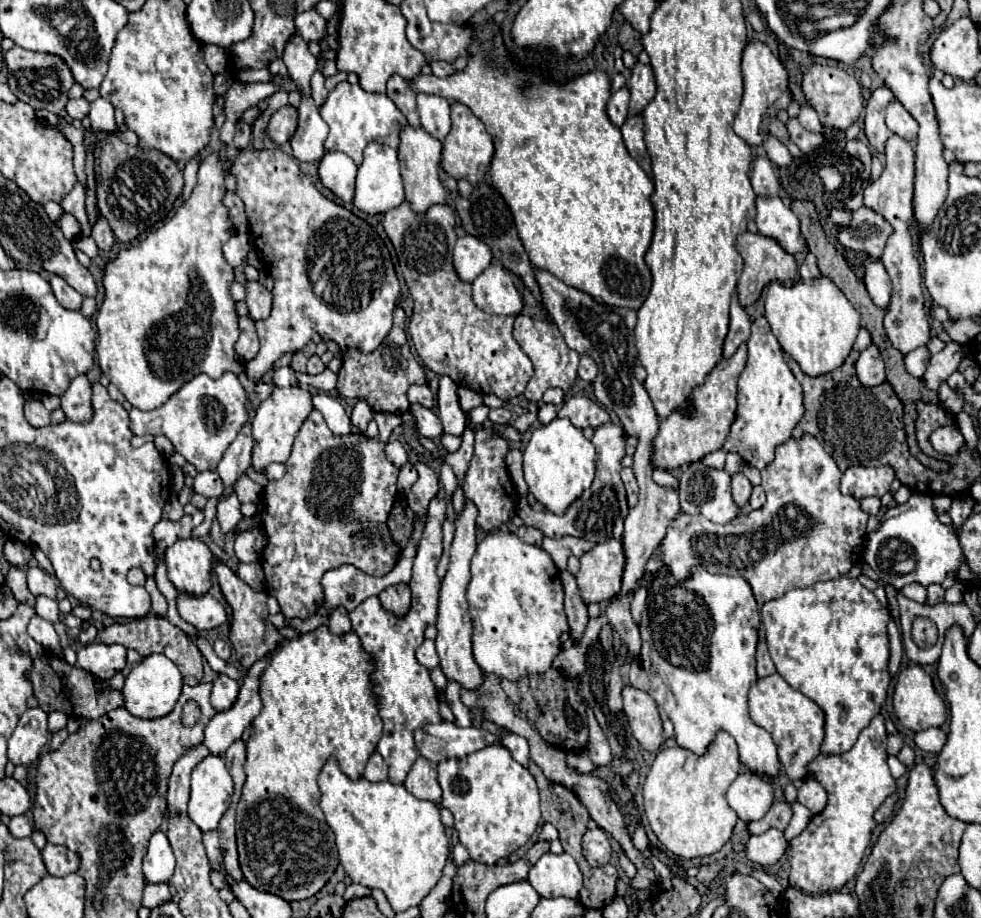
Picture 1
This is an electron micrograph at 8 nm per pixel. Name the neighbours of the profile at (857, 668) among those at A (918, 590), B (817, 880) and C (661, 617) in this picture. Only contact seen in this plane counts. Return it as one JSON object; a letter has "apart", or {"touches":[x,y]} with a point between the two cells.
{"A":"apart","B":{"touches":[853,743]},"C":{"touches":[760,617]}}

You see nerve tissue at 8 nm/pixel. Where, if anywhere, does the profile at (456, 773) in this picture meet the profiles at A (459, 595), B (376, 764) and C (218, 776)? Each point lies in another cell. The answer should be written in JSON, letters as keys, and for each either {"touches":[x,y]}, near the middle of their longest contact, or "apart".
{"A":"apart","B":"apart","C":"apart"}

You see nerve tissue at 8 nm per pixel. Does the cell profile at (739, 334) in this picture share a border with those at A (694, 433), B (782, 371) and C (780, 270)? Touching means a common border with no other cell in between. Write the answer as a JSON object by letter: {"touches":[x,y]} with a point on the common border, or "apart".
{"A":{"touches":[735,350]},"B":{"touches":[750,330]},"C":{"touches":[739,300]}}

